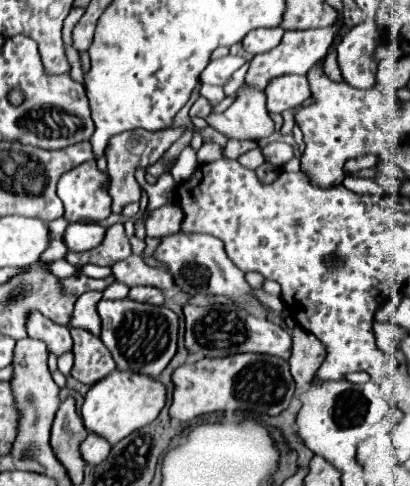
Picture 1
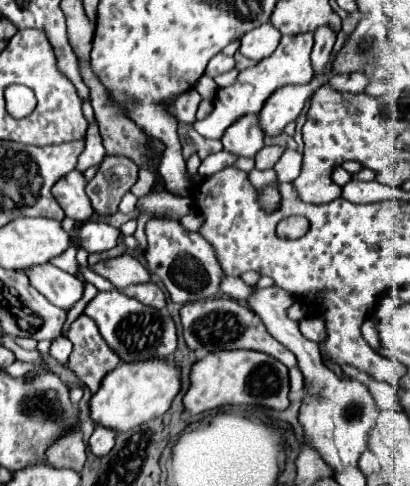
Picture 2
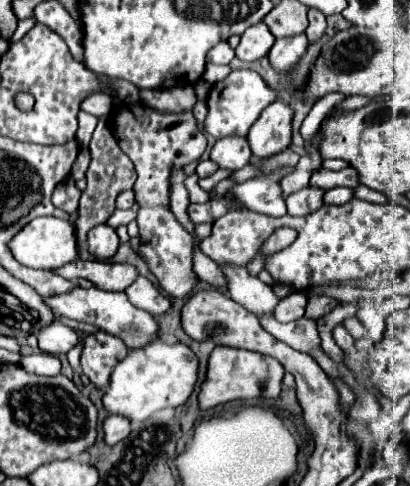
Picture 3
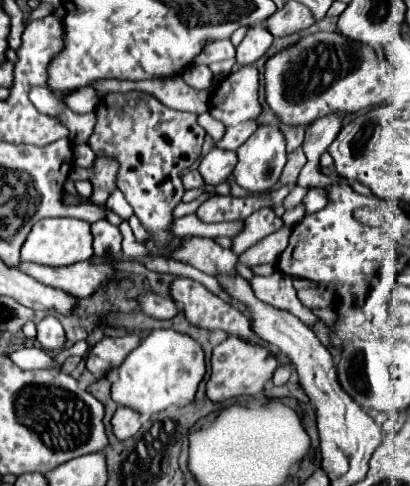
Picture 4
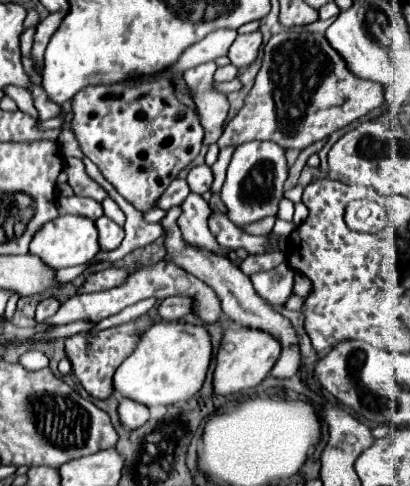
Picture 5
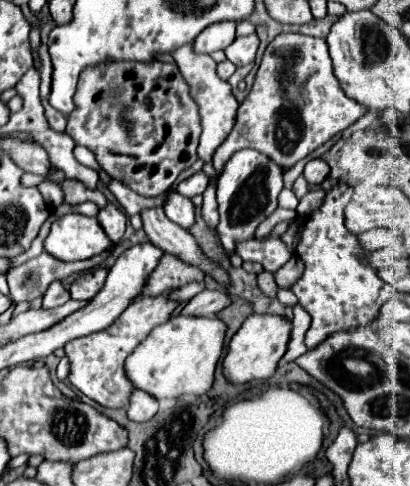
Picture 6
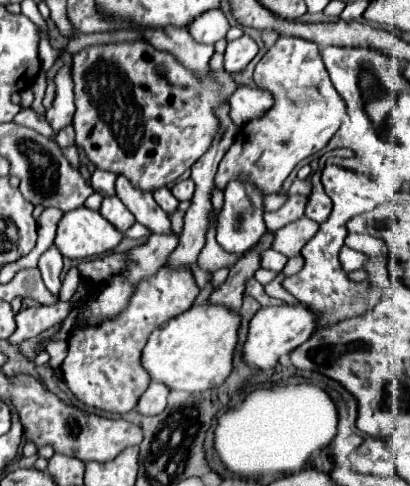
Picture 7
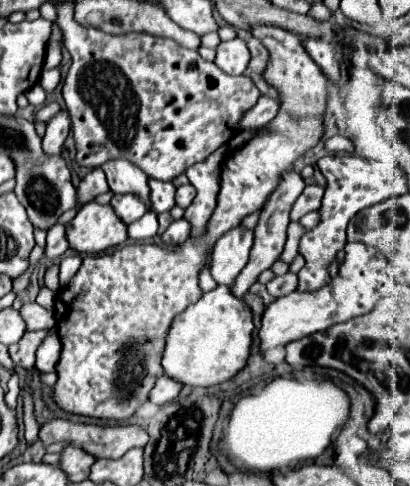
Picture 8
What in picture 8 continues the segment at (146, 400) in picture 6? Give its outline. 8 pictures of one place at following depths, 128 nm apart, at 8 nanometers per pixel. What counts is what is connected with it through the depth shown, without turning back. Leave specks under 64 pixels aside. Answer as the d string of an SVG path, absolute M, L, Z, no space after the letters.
M160 376L160 378L156 380L156 386L154 386L152 392L150 392L150 402L162 406L162 404L166 404L168 400L174 400L174 398L180 394L180 390L182 390L182 384L180 384L180 382L172 380L170 376Z

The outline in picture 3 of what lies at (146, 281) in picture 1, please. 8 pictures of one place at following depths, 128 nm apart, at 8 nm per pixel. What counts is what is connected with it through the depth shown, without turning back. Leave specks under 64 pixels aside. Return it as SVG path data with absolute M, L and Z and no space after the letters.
M74 260L54 274L66 280L84 278L92 282L100 290L126 290L132 280L136 280L138 270L130 264L114 264L114 262L100 262L100 260Z

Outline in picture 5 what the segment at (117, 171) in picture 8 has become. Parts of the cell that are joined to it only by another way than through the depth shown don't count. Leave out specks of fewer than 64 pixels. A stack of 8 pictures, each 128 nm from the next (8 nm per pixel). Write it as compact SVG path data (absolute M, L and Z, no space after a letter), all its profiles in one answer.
M176 206L176 208L170 208L170 210L166 212L166 216L160 220L160 224L164 226L164 246L166 246L168 258L170 258L176 266L184 268L186 272L194 274L196 278L200 278L200 280L204 280L208 286L212 286L212 288L216 290L220 302L222 302L224 314L226 314L228 318L232 318L236 324L248 326L248 328L260 328L260 330L264 330L264 332L272 332L272 334L282 342L284 348L288 348L290 344L296 344L296 342L298 342L298 336L296 336L292 324L290 324L282 314L278 314L276 310L272 310L272 306L256 294L256 290L252 288L250 278L248 278L236 264L232 264L228 258L218 256L218 254L214 254L214 252L210 252L210 250L204 250L204 248L198 248L198 246L190 246L190 244L184 242L184 238L182 238L182 234L180 234L180 228L178 228L178 224L176 224L176 218L178 218L178 216L180 216L180 208Z

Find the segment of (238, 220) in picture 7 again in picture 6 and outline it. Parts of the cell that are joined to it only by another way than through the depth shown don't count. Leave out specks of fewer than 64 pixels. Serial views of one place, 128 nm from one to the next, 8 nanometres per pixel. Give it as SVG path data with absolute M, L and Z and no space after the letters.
M256 150L236 152L232 160L228 160L222 176L218 178L218 210L220 210L220 224L218 236L220 244L226 250L234 250L238 242L252 240L258 224L276 210L276 198L282 190L282 172L272 164L266 156L260 156Z

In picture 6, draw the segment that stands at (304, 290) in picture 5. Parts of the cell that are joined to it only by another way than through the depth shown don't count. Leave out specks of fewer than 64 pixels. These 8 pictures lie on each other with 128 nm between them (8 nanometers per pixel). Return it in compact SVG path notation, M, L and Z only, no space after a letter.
M296 254L274 274L274 278L276 278L276 284L280 286L280 288L288 288L290 284L294 284L300 276L302 276L302 272L304 272L304 262L300 260L300 258L296 258Z

